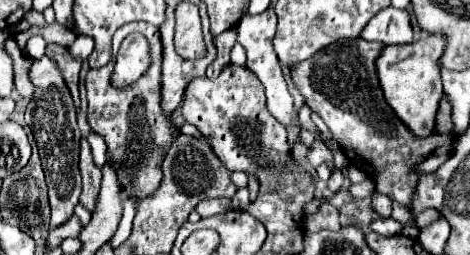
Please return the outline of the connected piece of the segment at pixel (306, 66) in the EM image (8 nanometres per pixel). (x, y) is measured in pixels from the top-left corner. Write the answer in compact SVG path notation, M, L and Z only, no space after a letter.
M359 37L341 39L321 49L305 63L299 63L293 69L293 81L311 111L315 111L331 129L349 163L369 173L379 193L411 211L413 195L419 183L417 165L425 161L439 145L451 141L451 137L435 133L427 139L417 139L405 125L399 123L379 87L375 61L383 47L383 43L369 43Z

